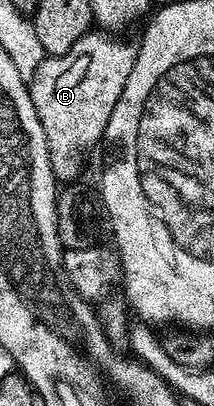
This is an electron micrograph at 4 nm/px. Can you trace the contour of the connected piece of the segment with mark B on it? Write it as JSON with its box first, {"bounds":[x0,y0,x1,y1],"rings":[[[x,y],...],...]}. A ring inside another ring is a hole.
{"bounds":[28,30,135,186],"rings":[[[92,30],[82,36],[80,42],[68,54],[46,56],[45,60],[40,62],[34,76],[28,80],[32,106],[36,106],[36,114],[44,126],[54,178],[63,185],[70,186],[75,183],[73,180],[81,174],[82,167],[86,164],[86,151],[96,147],[100,142],[103,143],[106,127],[112,118],[112,110],[116,110],[116,102],[128,82],[128,74],[132,74],[135,45],[121,44],[118,40],[121,39]]]}

